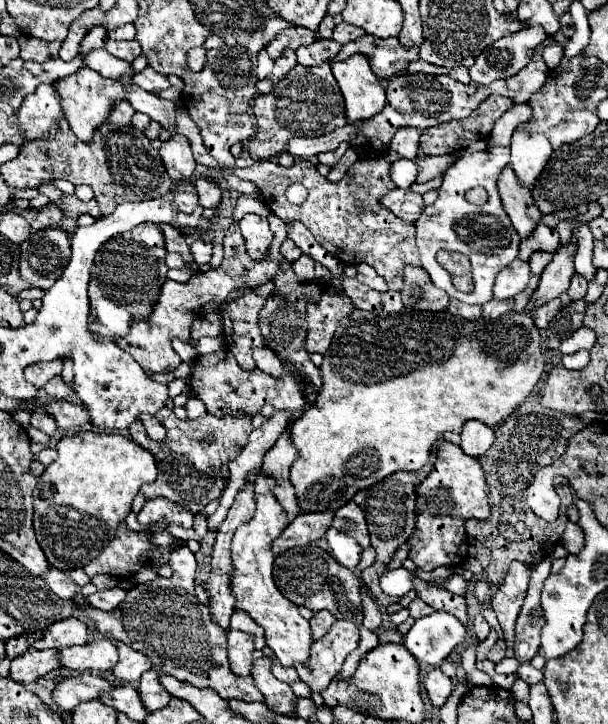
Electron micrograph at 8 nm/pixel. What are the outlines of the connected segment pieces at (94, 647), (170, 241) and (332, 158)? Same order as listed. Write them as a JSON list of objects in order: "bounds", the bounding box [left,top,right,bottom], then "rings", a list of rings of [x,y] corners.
[{"bounds":[61,640,117,670],"rings":[[[93,640],[61,650],[61,666],[73,670],[111,670],[117,664],[117,648],[111,640]]]},{"bounds":[159,224,193,264],"rings":[[[161,224],[159,228],[165,234],[165,248],[167,248],[167,252],[179,252],[185,258],[185,264],[189,264],[193,258],[191,258],[191,252],[189,252],[189,246],[187,246],[183,234],[175,226],[171,226],[171,224]]]},{"bounds":[317,144,347,166],"rings":[[[341,144],[335,152],[323,152],[323,154],[319,154],[319,156],[317,156],[317,160],[319,160],[321,164],[333,166],[333,164],[337,164],[337,162],[339,162],[339,158],[341,158],[341,156],[343,156],[343,152],[345,152],[345,148],[347,148],[347,144]]]}]

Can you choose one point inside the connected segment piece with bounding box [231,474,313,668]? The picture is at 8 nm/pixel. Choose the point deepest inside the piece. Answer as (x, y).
(289, 635)

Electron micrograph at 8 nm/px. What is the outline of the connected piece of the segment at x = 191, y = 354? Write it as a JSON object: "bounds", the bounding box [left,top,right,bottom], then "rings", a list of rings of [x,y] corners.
{"bounds":[173,340,197,364],"rings":[[[173,340],[173,350],[181,356],[181,360],[183,360],[185,364],[189,364],[189,362],[193,362],[193,360],[197,358],[195,348],[193,348],[191,344],[183,344],[183,342],[179,342],[179,340]]]}

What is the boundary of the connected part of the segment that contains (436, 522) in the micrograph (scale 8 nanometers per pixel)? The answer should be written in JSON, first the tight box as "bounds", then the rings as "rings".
{"bounds":[409,442,491,572],"rings":[[[443,442],[437,454],[433,472],[417,488],[417,526],[409,538],[409,558],[423,570],[431,572],[437,566],[459,566],[467,558],[465,522],[469,518],[485,520],[491,512],[489,488],[485,472],[475,456],[467,456],[459,446]]]}

